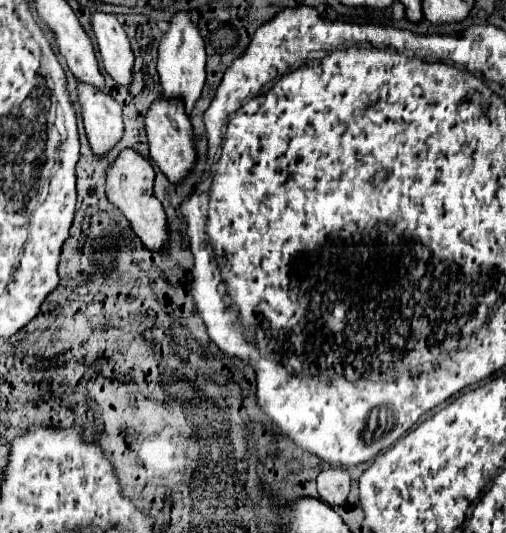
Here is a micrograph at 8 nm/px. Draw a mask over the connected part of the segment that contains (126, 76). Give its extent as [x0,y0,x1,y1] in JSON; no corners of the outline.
[92,12,134,86]

